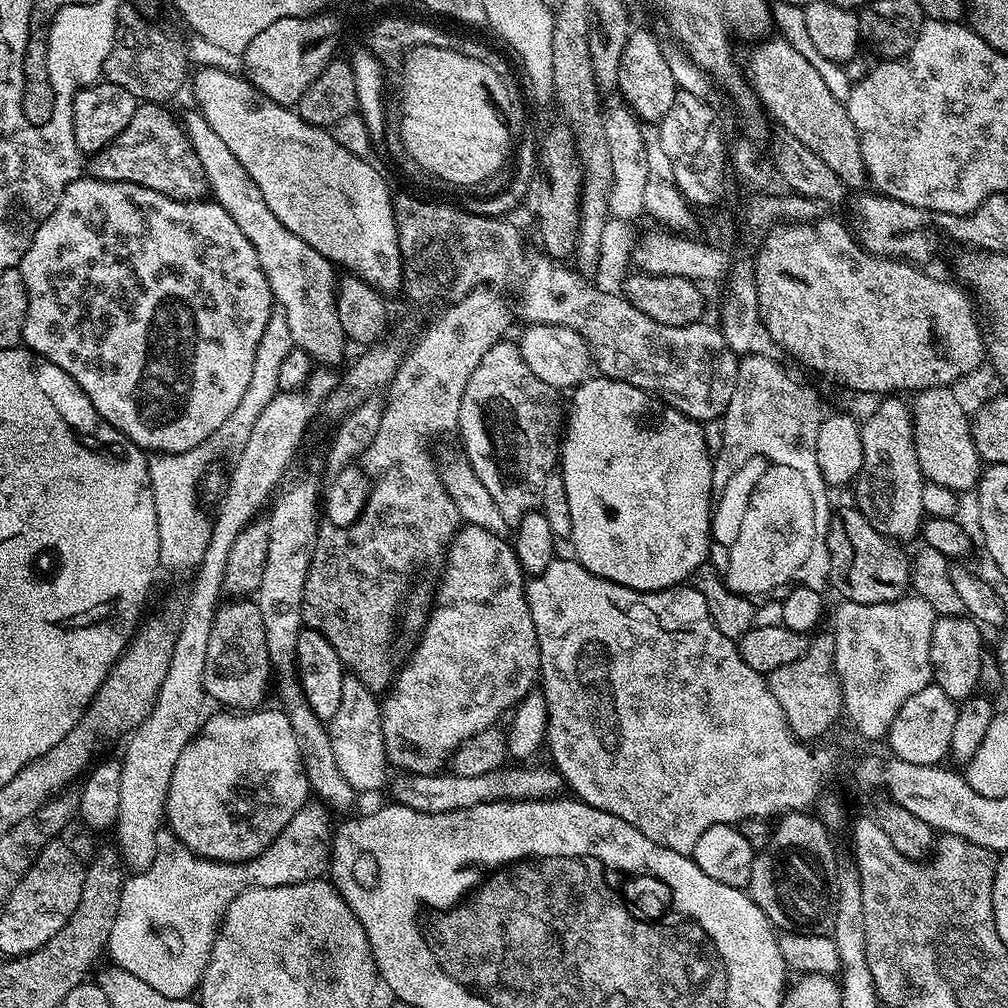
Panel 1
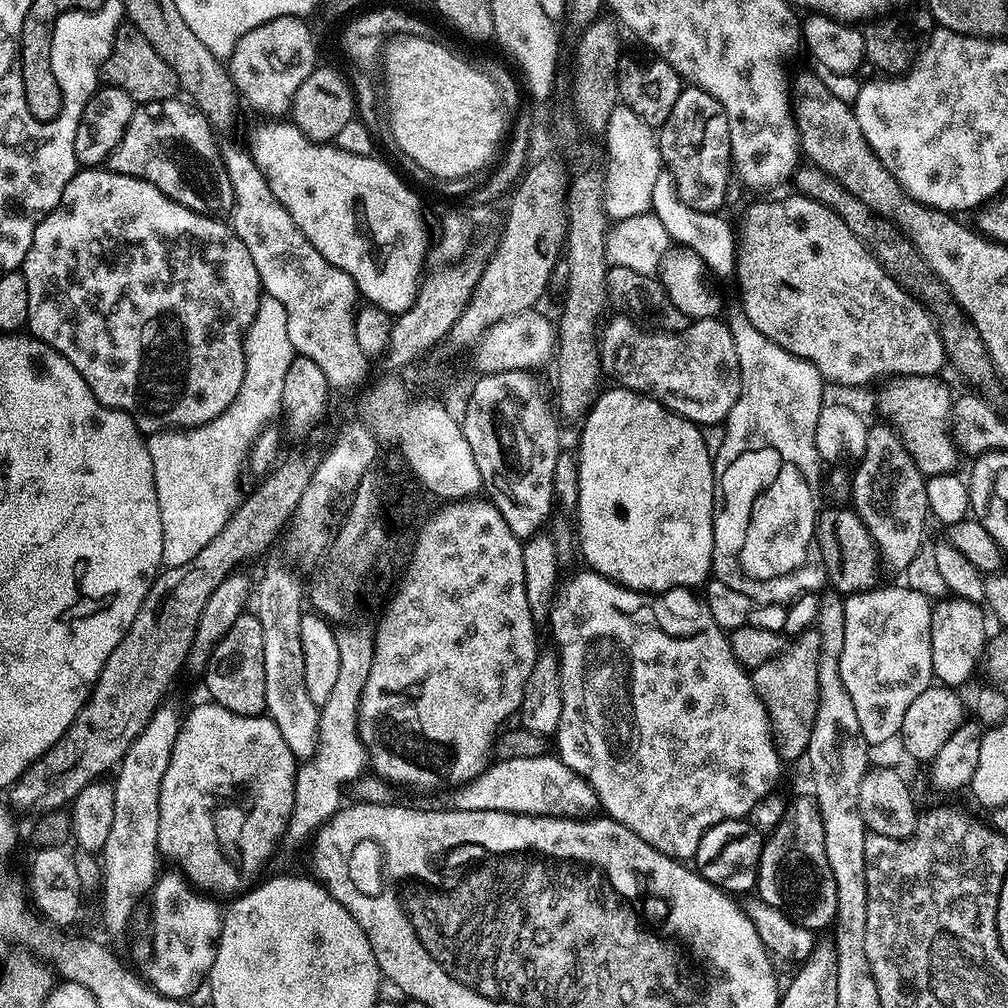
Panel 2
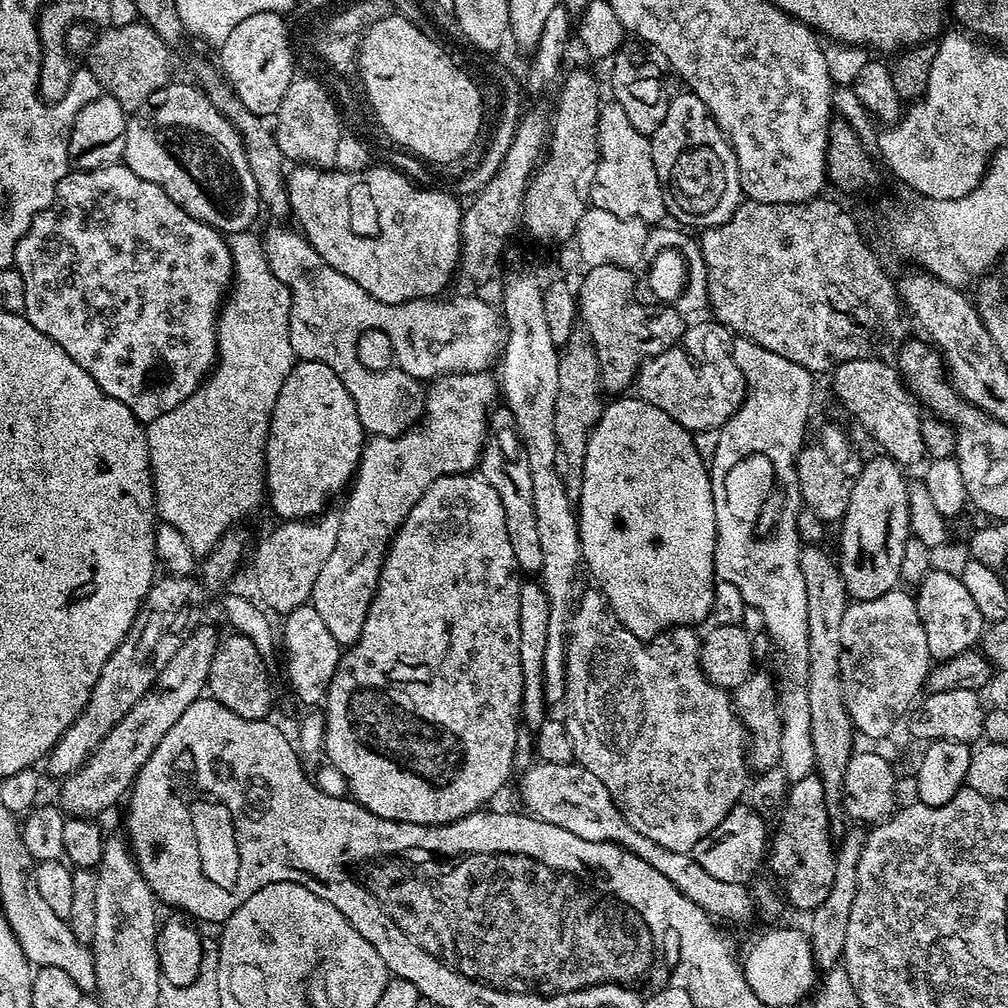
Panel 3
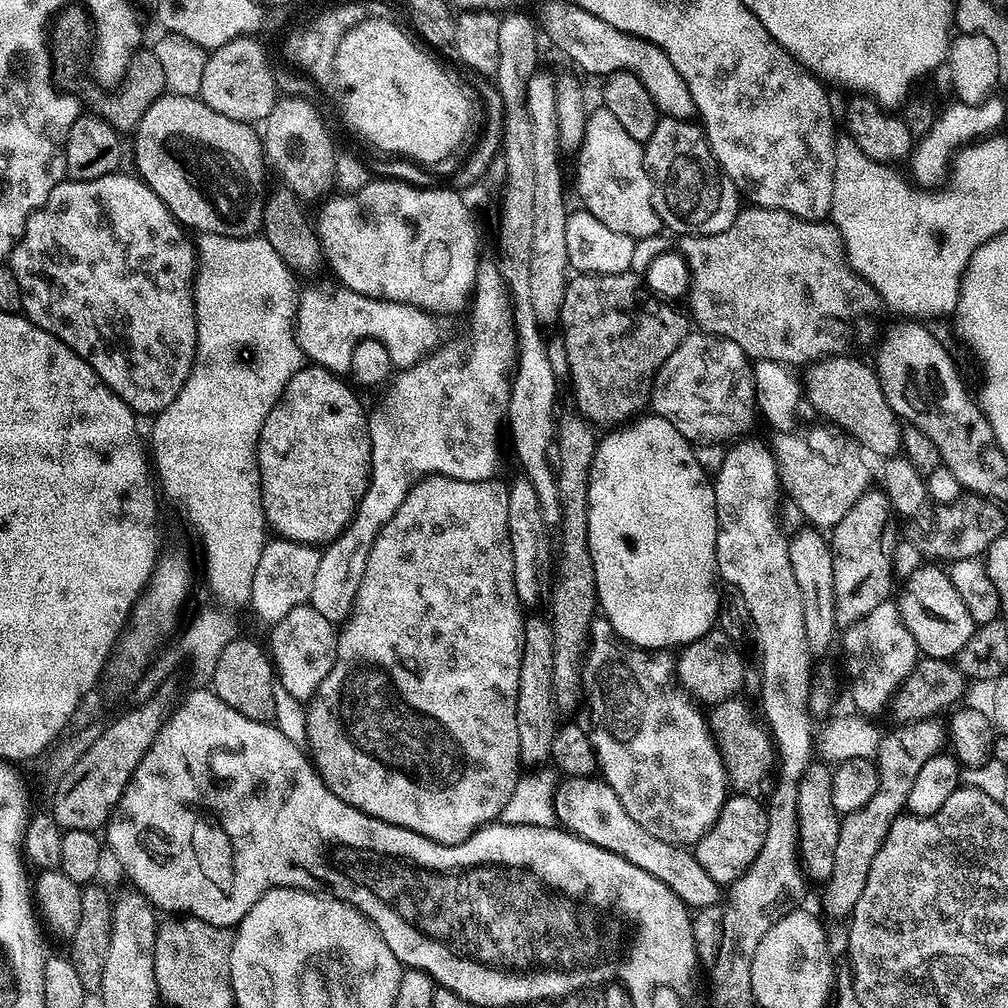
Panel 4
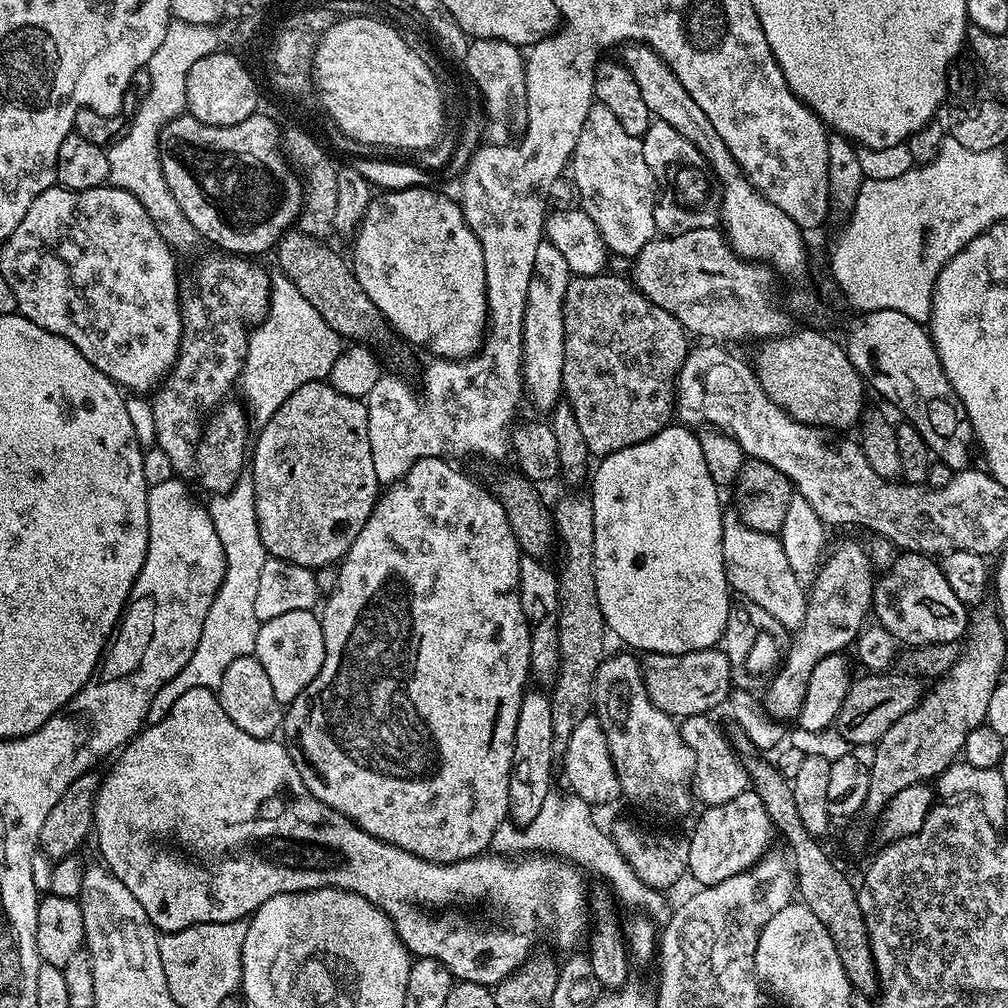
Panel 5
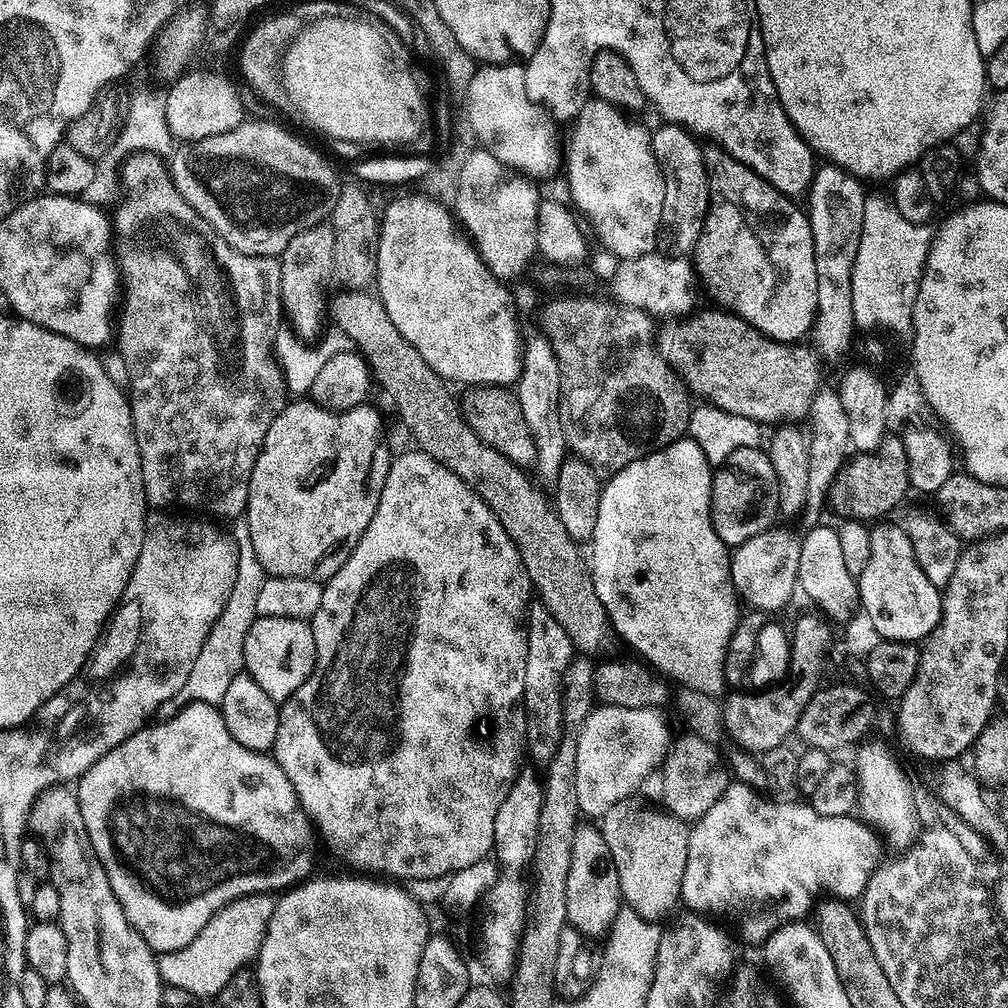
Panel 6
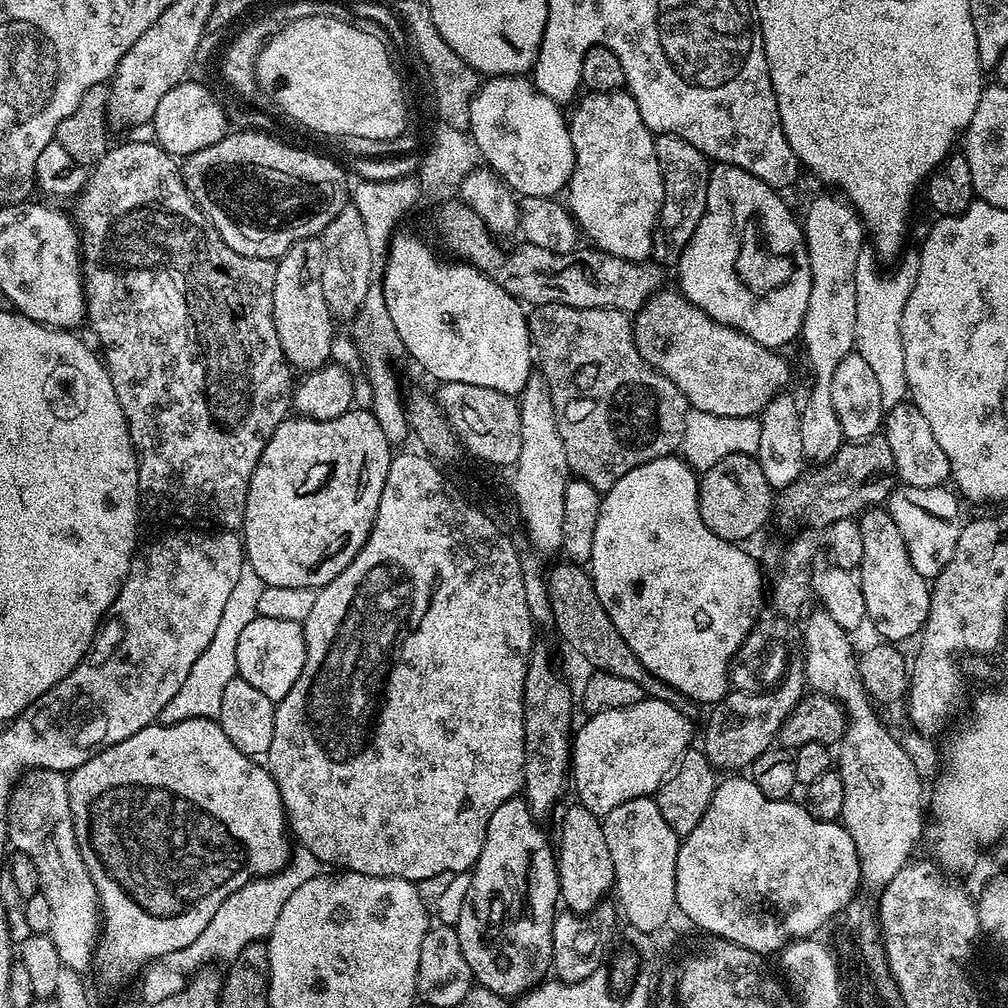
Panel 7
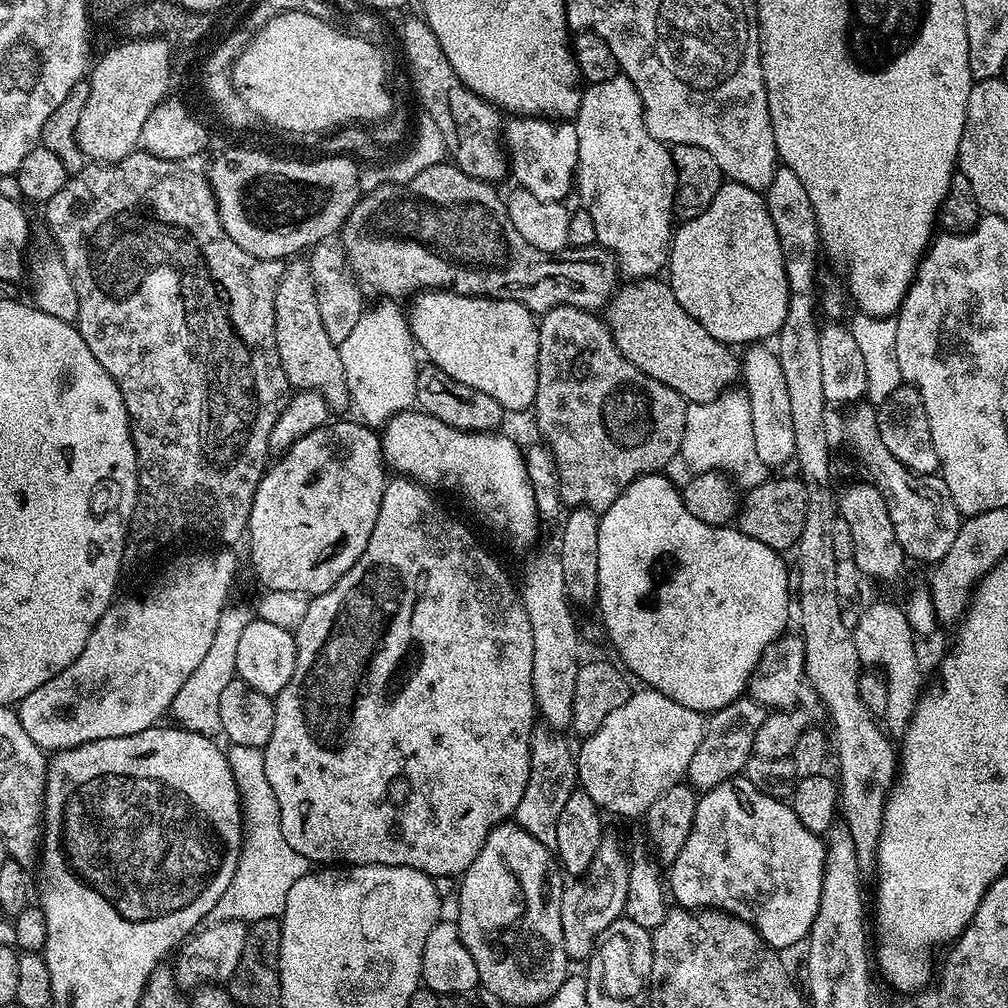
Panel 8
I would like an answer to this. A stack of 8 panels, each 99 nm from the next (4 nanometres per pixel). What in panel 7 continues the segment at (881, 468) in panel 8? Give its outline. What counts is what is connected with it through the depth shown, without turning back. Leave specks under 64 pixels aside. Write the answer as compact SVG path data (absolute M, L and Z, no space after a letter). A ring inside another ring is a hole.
M897 483L887 498L888 513L890 518L894 518L894 526L898 526L899 532L902 533L902 542L906 542L910 562L924 579L935 579L954 556L962 527L959 503L961 504L961 501L957 493L948 486L923 488Z

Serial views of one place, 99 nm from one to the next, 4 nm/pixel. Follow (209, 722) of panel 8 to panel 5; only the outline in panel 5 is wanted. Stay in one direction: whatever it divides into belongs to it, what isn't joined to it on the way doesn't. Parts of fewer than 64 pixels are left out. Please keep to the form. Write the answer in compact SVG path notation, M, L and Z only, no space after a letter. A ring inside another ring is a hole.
M241 478L236 481L231 492L213 495L211 500L212 504L209 503L207 509L222 542L226 574L222 578L222 586L218 586L218 594L214 594L210 610L206 610L206 622L202 622L202 638L198 638L198 646L195 647L194 654L190 654L190 662L186 662L186 666L182 666L182 670L174 674L174 678L170 678L170 682L166 682L158 694L154 694L154 702L150 702L148 711L148 724L162 722L162 718L170 714L174 702L178 702L186 690L219 688L226 666L230 666L234 658L251 656L256 651L256 635L261 620L254 614L254 594L257 593L259 574L269 554L264 549L258 530L254 486L251 479Z

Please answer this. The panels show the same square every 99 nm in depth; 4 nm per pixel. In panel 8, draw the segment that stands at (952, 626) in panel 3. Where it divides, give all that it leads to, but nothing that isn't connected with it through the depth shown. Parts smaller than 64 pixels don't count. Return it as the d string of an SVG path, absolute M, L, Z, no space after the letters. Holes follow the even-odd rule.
M852 484L844 493L839 493L838 516L850 525L854 537L852 560L869 581L896 580L903 574L906 555L894 538L894 526L890 526L890 513L886 511L886 498L882 498L875 484Z

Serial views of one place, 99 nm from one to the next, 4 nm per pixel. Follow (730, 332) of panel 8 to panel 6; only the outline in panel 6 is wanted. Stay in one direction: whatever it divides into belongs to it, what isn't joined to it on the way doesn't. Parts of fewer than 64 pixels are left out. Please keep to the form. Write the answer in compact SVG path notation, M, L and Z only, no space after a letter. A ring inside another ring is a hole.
M708 142L703 145L704 165L706 166L706 178L710 198L708 199L708 213L706 222L702 226L702 234L698 238L694 249L694 267L699 279L710 288L713 296L727 308L727 311L734 312L741 316L750 326L754 326L762 334L766 334L775 340L787 340L789 342L800 342L811 333L815 322L816 311L818 310L818 277L814 264L814 239L811 234L811 224L808 221L808 213L803 207L799 208L797 201L790 196L783 196L770 182L766 182L755 172L750 170L742 162L738 162L725 148L715 142Z

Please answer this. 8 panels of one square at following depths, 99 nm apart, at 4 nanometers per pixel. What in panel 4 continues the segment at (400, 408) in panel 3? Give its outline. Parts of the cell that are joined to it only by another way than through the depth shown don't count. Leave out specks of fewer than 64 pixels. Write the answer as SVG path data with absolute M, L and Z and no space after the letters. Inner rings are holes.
M345 288L337 289L332 292L310 290L299 297L296 338L309 361L344 376L349 373L350 361L358 342L379 340L384 328L388 328L388 316L396 316L396 312L412 312L413 305L375 299Z

